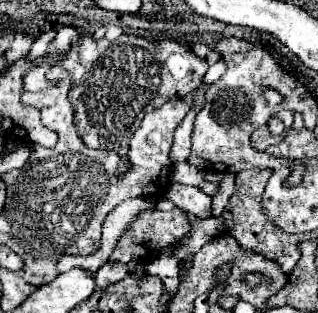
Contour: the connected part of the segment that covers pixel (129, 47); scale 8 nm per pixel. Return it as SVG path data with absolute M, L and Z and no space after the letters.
M82 36L68 52L68 56L60 62L70 74L72 74L72 88L70 88L70 102L76 108L76 126L80 126L82 134L80 138L88 148L104 148L104 150L114 150L120 156L118 174L127 172L131 165L127 160L128 142L140 126L140 118L146 114L146 110L152 110L156 106L162 106L164 102L172 98L184 98L188 96L194 88L200 86L202 76L208 70L208 62L200 60L192 50L186 46L164 40L164 42L152 42L148 38L140 36L120 36L118 40L94 40L92 36Z

